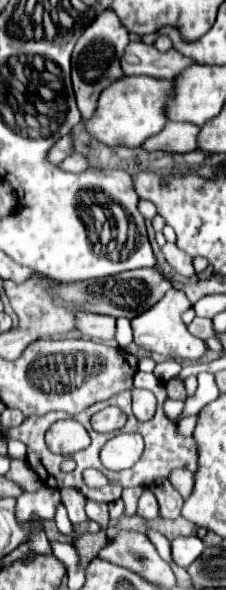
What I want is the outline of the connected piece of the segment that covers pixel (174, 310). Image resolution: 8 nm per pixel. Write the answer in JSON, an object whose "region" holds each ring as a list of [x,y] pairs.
{"region":[[[168,290],[166,296],[156,304],[152,306],[150,310],[146,310],[144,314],[140,314],[138,318],[132,320],[132,330],[134,330],[134,342],[150,352],[158,352],[162,356],[168,356],[168,358],[182,358],[182,360],[198,360],[202,358],[204,350],[206,350],[206,344],[192,336],[188,332],[188,328],[184,326],[182,322],[182,312],[186,312],[190,308],[190,300],[186,298],[186,294],[182,290]]]}

